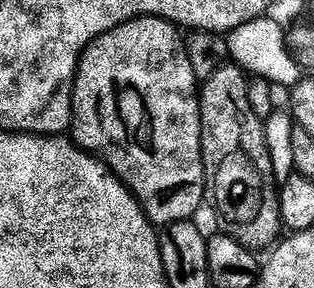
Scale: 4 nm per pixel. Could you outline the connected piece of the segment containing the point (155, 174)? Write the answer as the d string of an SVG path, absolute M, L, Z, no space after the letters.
M139 16L102 34L87 48L71 85L71 139L85 152L99 157L124 181L124 187L140 201L144 213L156 226L192 220L204 204L206 165L202 154L204 127L200 117L200 92L185 37L180 35L181 29L168 20Z

